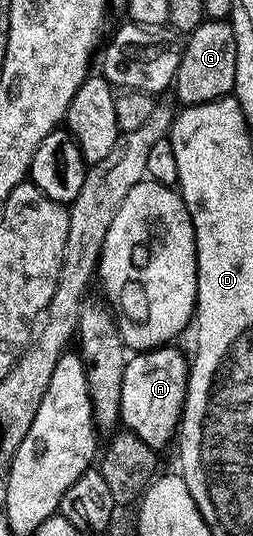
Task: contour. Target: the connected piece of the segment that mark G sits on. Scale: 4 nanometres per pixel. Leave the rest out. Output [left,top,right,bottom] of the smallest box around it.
[172,20,236,106]

